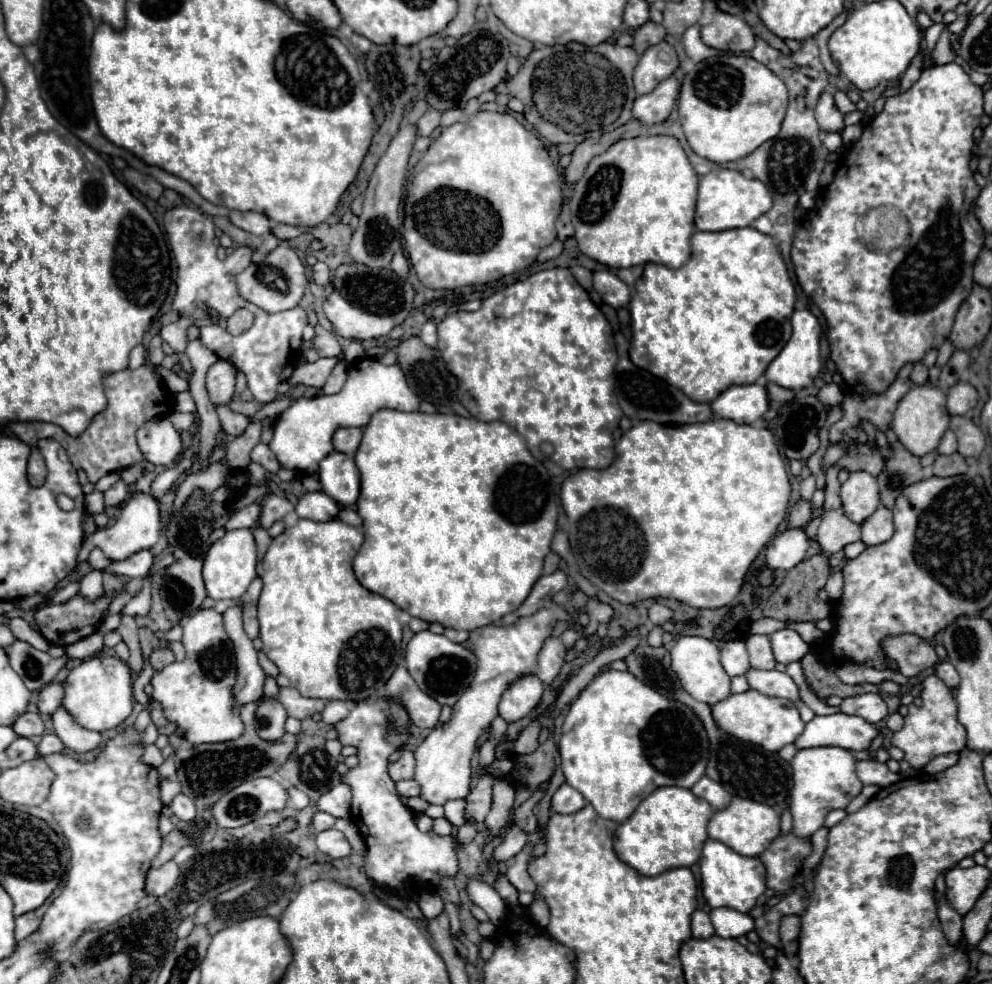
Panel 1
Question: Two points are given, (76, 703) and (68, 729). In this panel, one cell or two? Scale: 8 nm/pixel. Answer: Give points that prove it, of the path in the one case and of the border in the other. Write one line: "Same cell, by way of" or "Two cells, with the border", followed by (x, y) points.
Two cells, with the border (62, 705), (64, 705), (64, 708), (66, 708), (66, 710), (73, 716), (73, 719), (76, 720), (76, 722), (80, 724), (81, 727), (104, 734)

